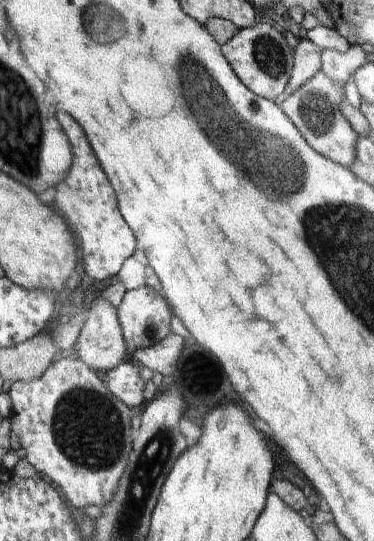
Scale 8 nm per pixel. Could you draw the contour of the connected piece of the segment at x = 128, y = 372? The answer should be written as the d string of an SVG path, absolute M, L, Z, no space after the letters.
M127 360L101 375L107 388L129 408L138 407L144 401L142 391L145 383L140 376L139 368L139 365Z

